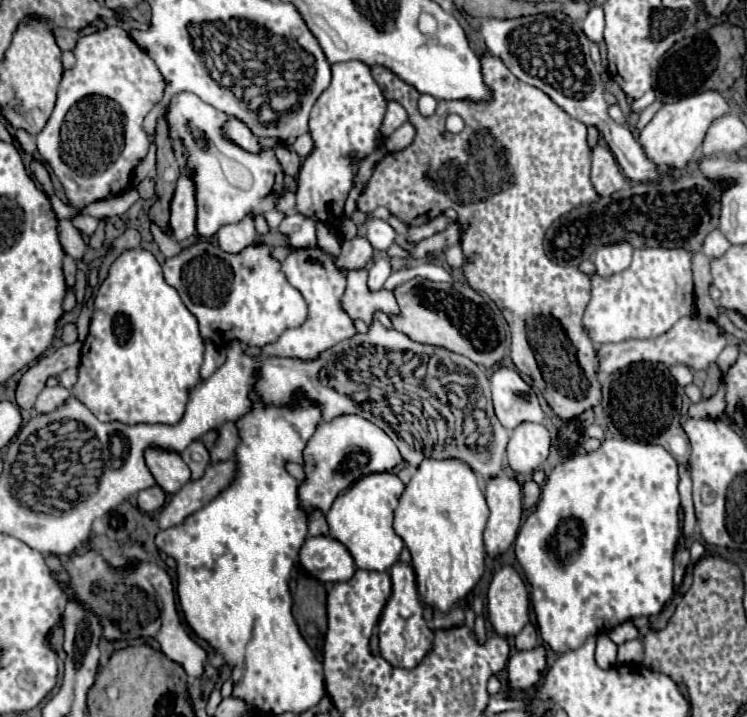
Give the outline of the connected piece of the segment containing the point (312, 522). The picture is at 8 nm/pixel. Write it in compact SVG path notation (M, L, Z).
M313 509L308 521L308 534L310 536L319 536L328 535L328 533L329 528L325 514L318 509Z

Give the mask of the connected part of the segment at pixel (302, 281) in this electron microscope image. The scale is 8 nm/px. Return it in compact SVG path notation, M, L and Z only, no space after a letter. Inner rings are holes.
M289 247L287 259L281 263L281 271L287 277L287 281L303 295L309 307L307 321L301 327L287 329L275 343L267 343L261 347L261 359L265 357L293 357L301 361L315 361L323 351L331 349L343 339L351 339L357 329L353 319L345 313L341 307L341 299L345 295L347 283L345 283L345 273L343 269L337 267L337 259L325 253L319 247L313 249L297 249Z

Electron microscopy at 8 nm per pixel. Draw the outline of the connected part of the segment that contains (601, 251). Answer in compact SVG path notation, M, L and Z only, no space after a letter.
M617 241L611 245L601 245L595 251L593 263L595 263L597 273L607 277L607 275L627 269L631 263L631 255L633 255L633 245L629 241Z

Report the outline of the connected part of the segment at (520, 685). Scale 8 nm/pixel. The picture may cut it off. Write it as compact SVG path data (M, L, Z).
M537 645L529 651L515 651L507 665L507 681L511 689L531 689L547 665L547 651Z

